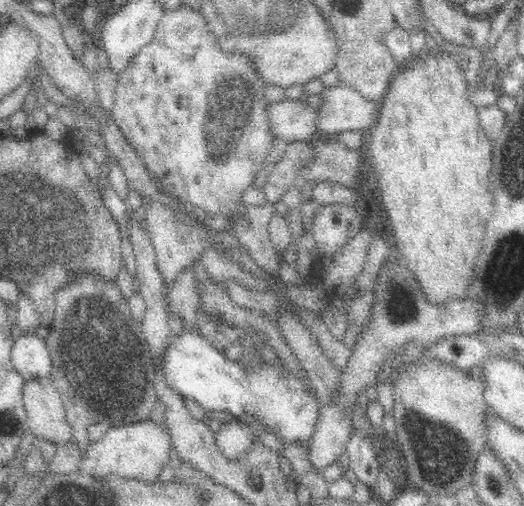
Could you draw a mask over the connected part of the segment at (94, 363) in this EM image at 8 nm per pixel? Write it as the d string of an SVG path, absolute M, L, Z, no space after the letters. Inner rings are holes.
M94 271L77 273L76 278L71 279L71 283L65 283L59 291L55 292L54 318L49 320L47 324L49 332L44 337L45 345L47 346L48 353L52 359L52 368L49 376L52 378L57 391L59 392L61 401L63 402L66 420L69 422L72 437L76 444L79 446L81 453L84 452L85 446L88 444L87 429L91 425L98 427L121 427L139 423L143 420L151 419L154 416L153 403L157 401L157 390L155 390L155 364L153 364L153 354L149 350L147 338L143 333L141 323L139 323L129 311L128 299L123 296L119 286L115 281L107 280L103 276L96 275Z

